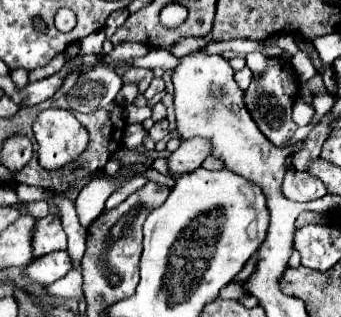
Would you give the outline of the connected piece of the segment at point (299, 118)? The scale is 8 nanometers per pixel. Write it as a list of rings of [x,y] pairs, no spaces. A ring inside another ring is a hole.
[[[296,99],[296,105],[294,105],[294,113],[292,113],[292,117],[294,117],[294,123],[296,123],[298,127],[308,125],[310,119],[314,117],[314,109],[312,109],[310,105],[304,105],[304,101]]]

